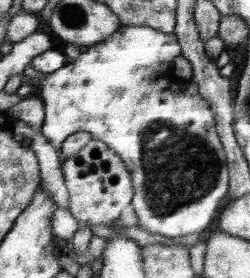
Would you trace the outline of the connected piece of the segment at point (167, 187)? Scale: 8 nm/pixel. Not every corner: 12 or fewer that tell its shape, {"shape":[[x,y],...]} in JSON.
{"shape":[[121,25],[38,87],[131,171],[140,229],[202,232],[229,188],[173,32]]}

